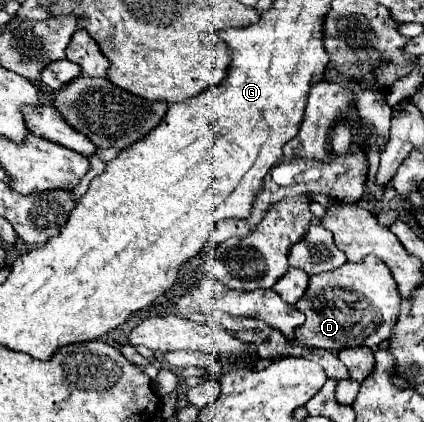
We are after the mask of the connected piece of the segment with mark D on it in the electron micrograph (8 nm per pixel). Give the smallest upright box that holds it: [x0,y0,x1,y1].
[296,256,400,350]

